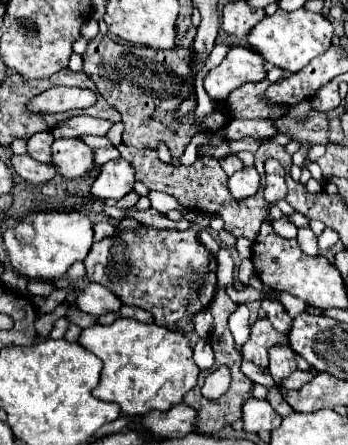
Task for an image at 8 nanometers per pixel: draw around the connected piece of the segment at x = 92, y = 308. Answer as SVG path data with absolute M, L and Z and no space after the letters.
M91 283L83 289L83 293L79 293L77 307L89 315L105 315L109 311L119 311L123 307L123 301L117 299L111 289L99 283Z

